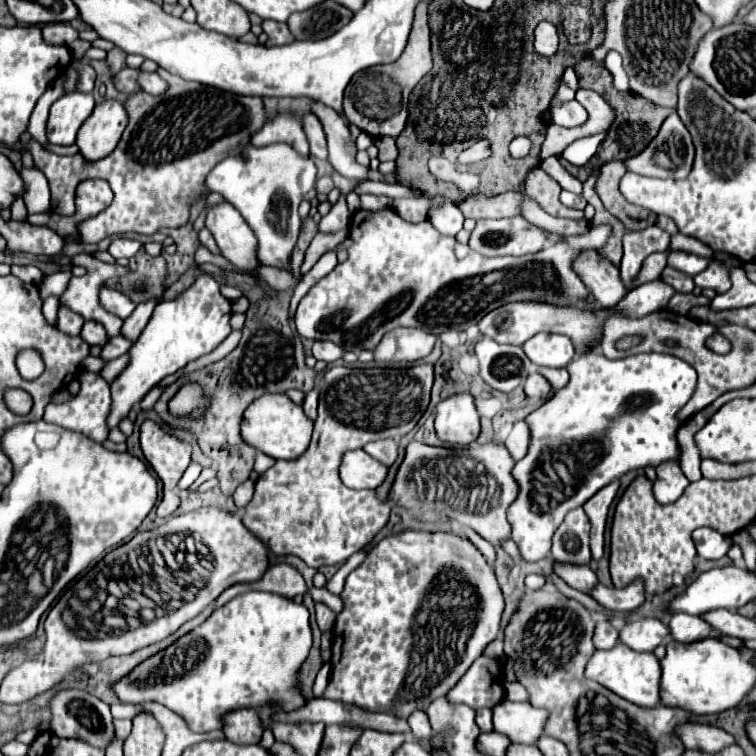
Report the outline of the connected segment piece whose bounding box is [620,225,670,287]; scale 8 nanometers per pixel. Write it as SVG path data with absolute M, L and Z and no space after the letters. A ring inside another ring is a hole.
M650 225L640 231L628 231L624 235L624 257L620 265L620 275L626 287L630 287L630 281L640 271L644 257L648 257L654 251L668 249L668 243L670 235L656 225Z

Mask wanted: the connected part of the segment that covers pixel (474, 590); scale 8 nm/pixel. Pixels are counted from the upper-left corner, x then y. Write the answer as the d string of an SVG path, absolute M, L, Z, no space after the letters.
M414 529L376 543L366 561L346 577L340 599L344 607L332 627L332 673L324 697L404 719L414 709L426 711L430 701L444 697L458 683L482 649L496 639L504 609L494 569L468 539Z

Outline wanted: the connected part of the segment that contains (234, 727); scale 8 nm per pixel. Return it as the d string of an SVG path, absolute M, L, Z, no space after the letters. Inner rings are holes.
M238 709L224 717L224 733L228 741L240 745L256 745L262 737L260 717L254 709Z

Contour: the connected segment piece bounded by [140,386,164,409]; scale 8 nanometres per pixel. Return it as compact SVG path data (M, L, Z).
M154 387L140 402L140 409L151 409L153 408L156 401L159 399L164 389L162 387Z

